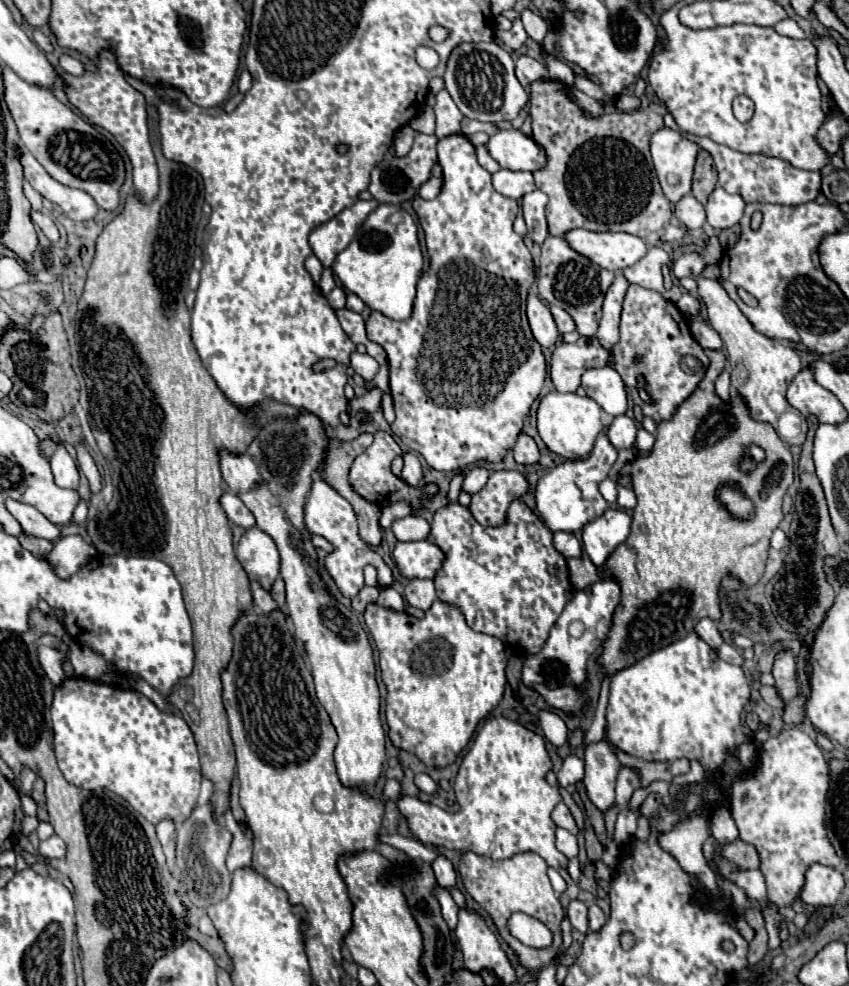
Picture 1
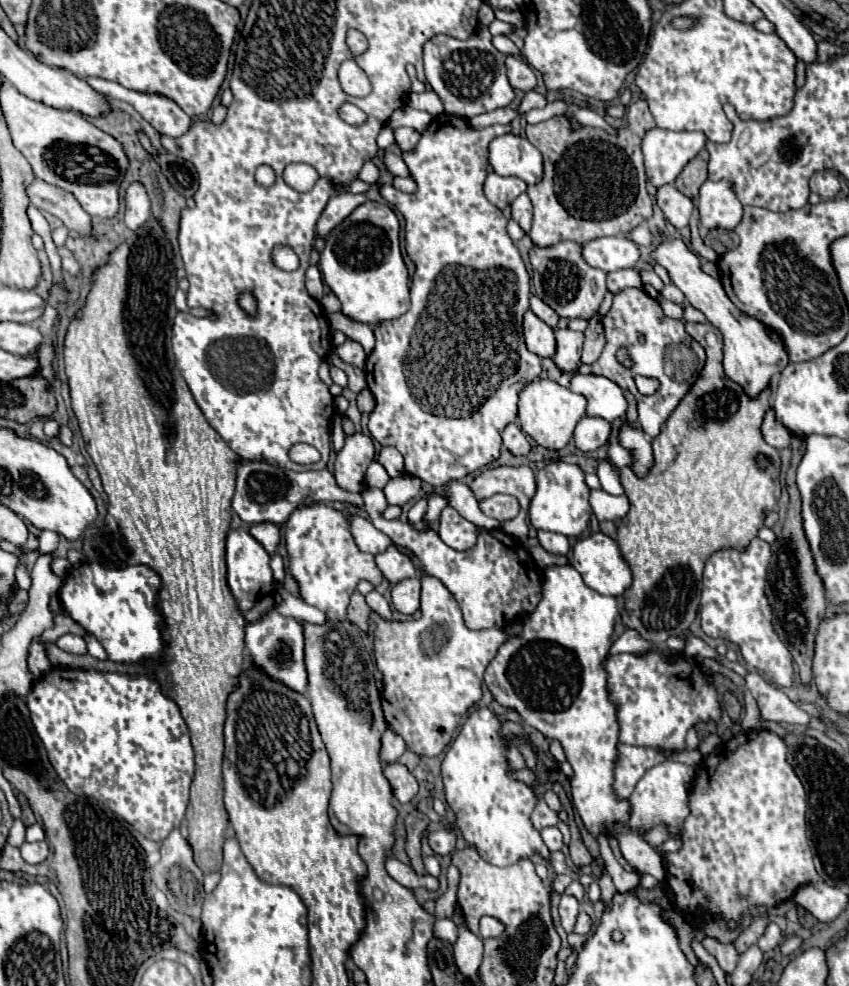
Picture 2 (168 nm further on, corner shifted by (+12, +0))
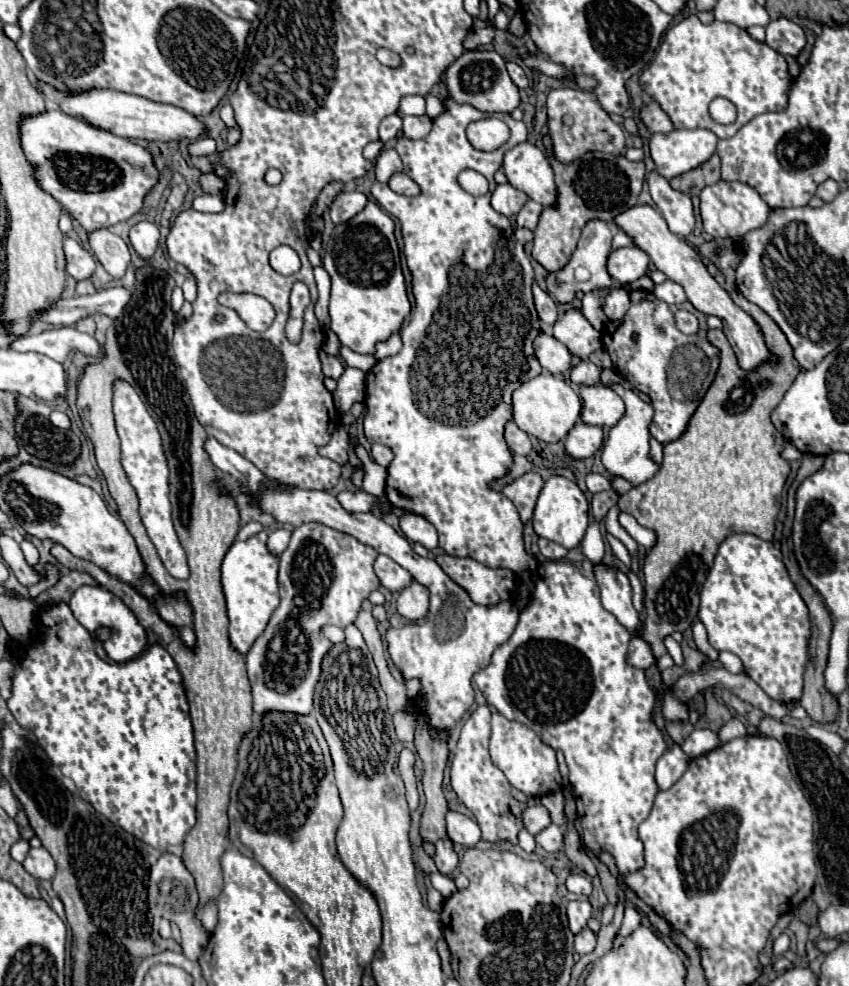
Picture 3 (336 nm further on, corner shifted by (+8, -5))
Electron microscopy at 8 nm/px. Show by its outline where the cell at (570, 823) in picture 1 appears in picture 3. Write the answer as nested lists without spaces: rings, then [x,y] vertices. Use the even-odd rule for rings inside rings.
[[[530,806],[530,808],[526,808],[526,812],[524,812],[524,826],[526,826],[526,830],[532,836],[536,836],[540,830],[548,828],[550,824],[552,824],[550,812],[544,806]]]

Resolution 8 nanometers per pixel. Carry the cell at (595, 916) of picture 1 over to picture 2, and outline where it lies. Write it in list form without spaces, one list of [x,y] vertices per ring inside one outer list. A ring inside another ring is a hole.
[[[580,911],[578,921],[576,921],[576,927],[574,927],[574,933],[578,933],[578,935],[588,935],[590,931],[592,931],[592,921],[590,921],[590,917],[588,917],[584,911]]]

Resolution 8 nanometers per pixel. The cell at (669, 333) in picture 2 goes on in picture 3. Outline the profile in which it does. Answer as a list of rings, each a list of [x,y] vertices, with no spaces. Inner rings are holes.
[[[632,290],[630,300],[632,306],[620,322],[604,324],[602,342],[612,358],[614,370],[650,398],[650,404],[654,408],[650,434],[660,444],[668,444],[684,432],[690,416],[704,398],[708,386],[712,384],[718,370],[718,350],[706,338],[706,316],[698,312],[690,302],[684,302],[682,306],[670,306],[666,302],[660,302],[652,292],[646,290]],[[676,310],[690,310],[692,314],[696,314],[700,322],[700,332],[692,336],[682,334],[674,322]],[[658,328],[662,328],[662,332]],[[634,332],[638,334],[638,342],[632,340]],[[678,344],[680,358],[676,356]]]

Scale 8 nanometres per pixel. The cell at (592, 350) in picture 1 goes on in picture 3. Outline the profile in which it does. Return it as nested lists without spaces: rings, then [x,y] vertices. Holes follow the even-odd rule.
[[[572,308],[554,324],[554,336],[570,350],[572,356],[584,360],[602,348],[600,332],[596,332],[580,310]]]

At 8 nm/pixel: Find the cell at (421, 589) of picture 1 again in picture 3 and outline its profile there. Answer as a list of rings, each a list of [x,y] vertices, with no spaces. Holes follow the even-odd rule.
[[[412,582],[408,588],[404,588],[396,600],[398,614],[408,618],[410,622],[416,622],[428,614],[428,590],[420,586],[418,582]]]

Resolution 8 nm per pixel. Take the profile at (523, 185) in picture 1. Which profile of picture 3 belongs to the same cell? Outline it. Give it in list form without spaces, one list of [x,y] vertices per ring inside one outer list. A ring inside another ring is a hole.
[[[498,184],[492,192],[492,208],[504,216],[514,216],[526,204],[528,196],[516,190],[512,184]]]

